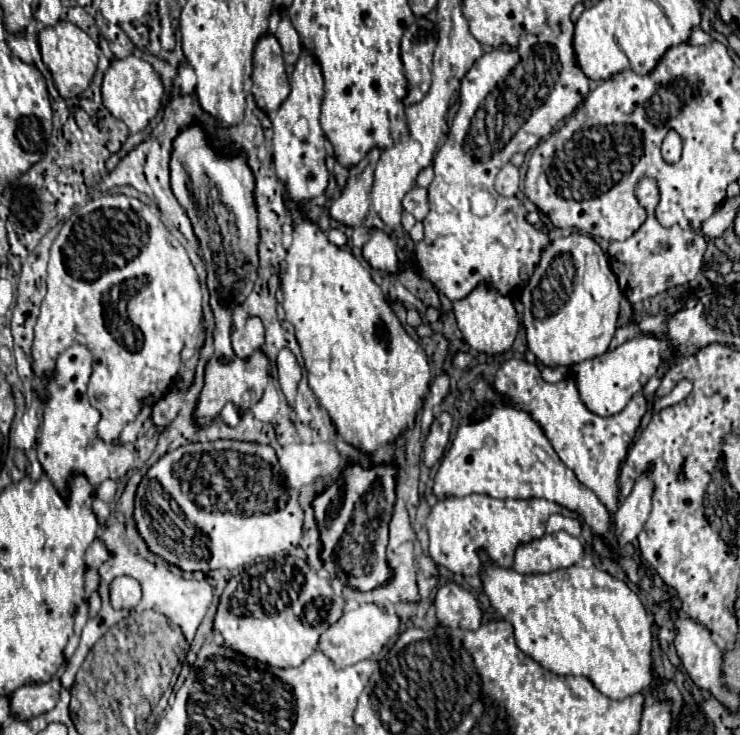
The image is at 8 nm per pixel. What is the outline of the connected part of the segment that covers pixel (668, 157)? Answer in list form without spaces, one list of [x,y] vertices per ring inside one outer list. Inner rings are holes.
[[[668,134],[668,138],[664,140],[662,144],[662,158],[668,162],[668,164],[674,164],[678,158],[680,158],[680,150],[682,150],[682,142],[676,138],[672,138],[676,134]]]

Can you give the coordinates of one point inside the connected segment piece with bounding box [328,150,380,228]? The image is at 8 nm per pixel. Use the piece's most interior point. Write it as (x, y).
(350, 208)

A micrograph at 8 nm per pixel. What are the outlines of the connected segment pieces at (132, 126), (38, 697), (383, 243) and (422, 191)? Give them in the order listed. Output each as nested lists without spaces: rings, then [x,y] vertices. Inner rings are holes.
[[[128,56],[124,60],[114,60],[104,74],[102,82],[102,100],[106,110],[122,120],[132,134],[144,130],[152,118],[156,118],[164,98],[164,86],[156,70],[152,68],[150,62],[138,58],[138,56]]]
[[[58,678],[48,680],[46,684],[24,684],[10,698],[14,716],[30,718],[52,710],[60,698],[62,684]]]
[[[370,228],[370,238],[362,246],[364,260],[380,272],[394,274],[400,270],[398,266],[398,254],[396,254],[396,244],[390,240],[390,236],[384,230]]]
[[[414,186],[404,198],[404,210],[410,212],[416,220],[424,220],[428,216],[428,194],[426,194],[426,188]]]

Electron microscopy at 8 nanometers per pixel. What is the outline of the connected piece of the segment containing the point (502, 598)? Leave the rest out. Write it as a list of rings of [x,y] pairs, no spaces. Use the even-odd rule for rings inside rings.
[[[482,550],[478,554],[480,554],[480,560],[482,560],[482,568],[484,568],[484,572],[482,572],[482,588],[484,588],[486,596],[490,598],[490,604],[492,604],[497,616],[508,620],[512,624],[516,644],[526,656],[534,658],[538,664],[542,664],[546,670],[550,670],[554,674],[560,674],[560,676],[586,676],[586,678],[592,680],[592,684],[602,694],[606,694],[606,696],[610,696],[614,700],[622,700],[622,698],[632,696],[636,692],[648,692],[650,680],[652,680],[652,672],[650,672],[650,666],[652,666],[652,656],[650,656],[652,654],[652,616],[644,610],[644,606],[638,600],[638,596],[624,582],[612,578],[610,574],[606,574],[606,572],[602,572],[602,570],[598,570],[594,566],[586,568],[586,566],[578,566],[578,564],[574,564],[570,568],[554,570],[554,572],[548,572],[548,574],[522,574],[522,572],[518,572],[514,568],[498,568],[496,564],[490,564],[490,560],[486,558],[486,554]]]

